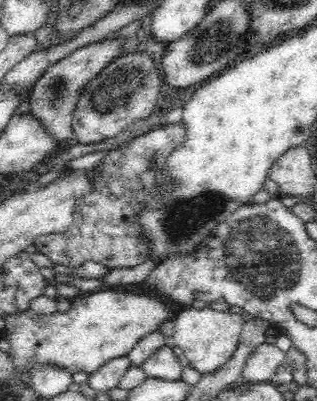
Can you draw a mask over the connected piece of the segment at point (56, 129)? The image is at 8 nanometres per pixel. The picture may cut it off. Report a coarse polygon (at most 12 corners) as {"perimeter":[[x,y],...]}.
{"perimeter":[[112,35],[45,69],[26,103],[57,141],[87,83],[123,55]]}

